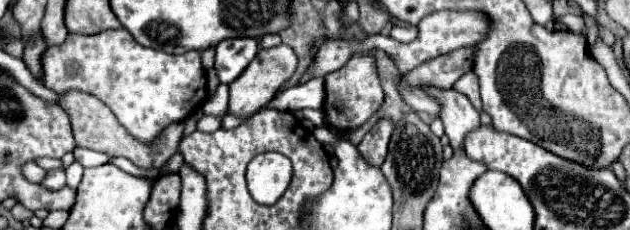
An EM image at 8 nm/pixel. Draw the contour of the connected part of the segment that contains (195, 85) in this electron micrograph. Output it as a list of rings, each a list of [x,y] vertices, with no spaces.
[[[125,28],[93,36],[69,34],[61,46],[51,46],[43,56],[43,84],[59,94],[81,90],[97,96],[141,144],[155,144],[169,124],[183,122],[191,110],[207,100],[207,78],[199,52],[173,56],[145,48]]]

